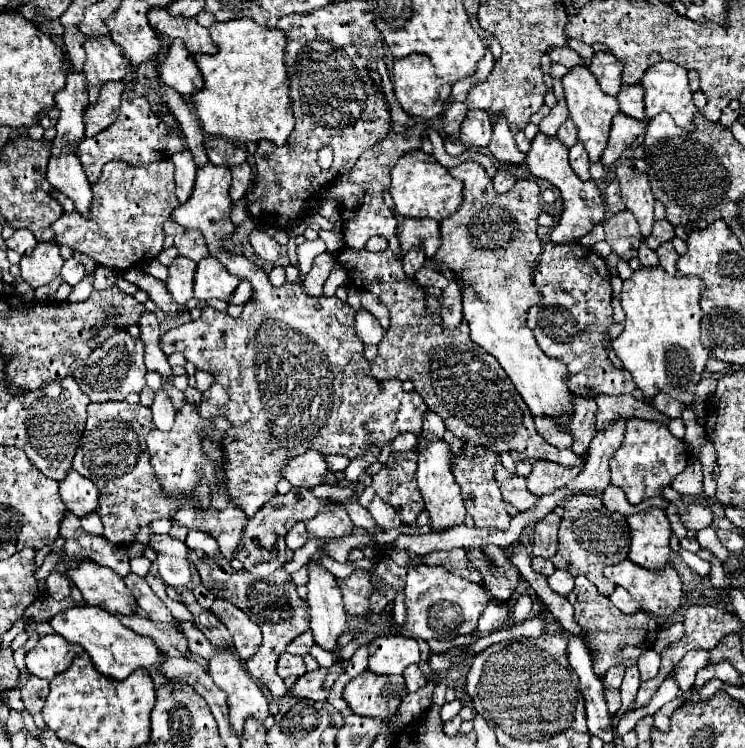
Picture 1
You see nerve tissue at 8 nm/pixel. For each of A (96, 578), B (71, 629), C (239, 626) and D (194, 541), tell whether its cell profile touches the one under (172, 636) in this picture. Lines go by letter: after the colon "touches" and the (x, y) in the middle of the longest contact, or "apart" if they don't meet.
A: touches (126, 615)
B: touches (140, 633)
C: apart
D: apart

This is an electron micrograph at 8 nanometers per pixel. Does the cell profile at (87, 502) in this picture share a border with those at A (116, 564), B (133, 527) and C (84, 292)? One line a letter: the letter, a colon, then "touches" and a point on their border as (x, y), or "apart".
A: touches (74, 514)
B: touches (92, 483)
C: apart

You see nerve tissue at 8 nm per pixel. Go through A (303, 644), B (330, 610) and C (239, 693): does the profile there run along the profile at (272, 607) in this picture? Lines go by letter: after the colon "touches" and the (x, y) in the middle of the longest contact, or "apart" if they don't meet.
A: touches (296, 637)
B: touches (308, 613)
C: touches (251, 676)

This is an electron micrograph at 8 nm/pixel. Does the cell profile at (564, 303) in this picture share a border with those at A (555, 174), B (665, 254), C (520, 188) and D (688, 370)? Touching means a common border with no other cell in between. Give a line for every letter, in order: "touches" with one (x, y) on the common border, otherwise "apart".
A: touches (562, 243)
B: apart
C: touches (535, 305)
D: touches (634, 382)

